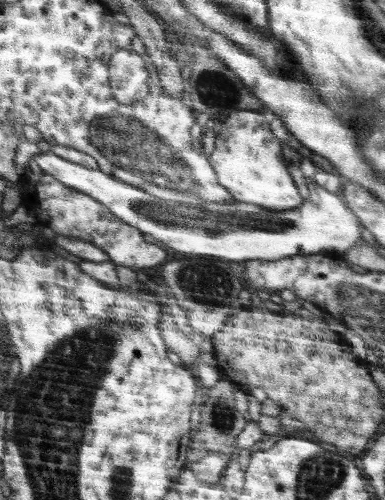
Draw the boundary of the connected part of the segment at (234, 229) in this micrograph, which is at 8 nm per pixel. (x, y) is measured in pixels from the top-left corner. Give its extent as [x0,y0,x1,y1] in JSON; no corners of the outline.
[31,151,362,262]

